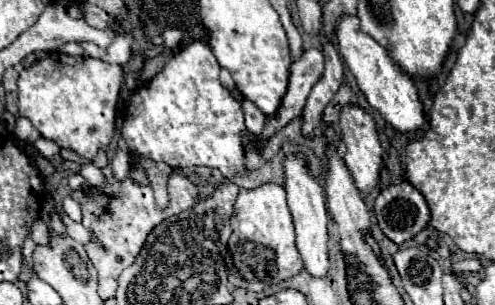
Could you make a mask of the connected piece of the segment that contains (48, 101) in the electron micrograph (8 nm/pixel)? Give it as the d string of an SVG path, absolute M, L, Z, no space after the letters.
M52 51L26 67L18 77L20 117L30 119L42 137L56 141L62 149L94 159L100 149L108 149L114 137L116 103L122 79L124 71L120 65Z

